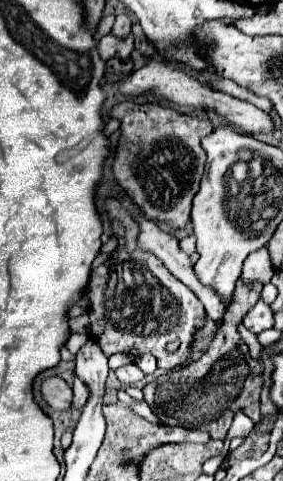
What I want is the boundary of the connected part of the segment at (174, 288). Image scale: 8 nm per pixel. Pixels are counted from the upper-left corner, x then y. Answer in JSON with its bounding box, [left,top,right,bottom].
[87,199,205,369]

